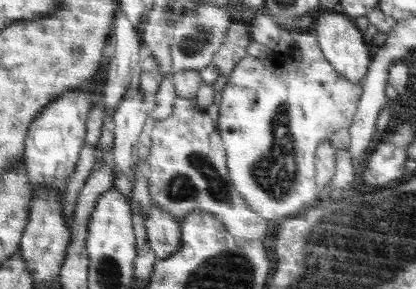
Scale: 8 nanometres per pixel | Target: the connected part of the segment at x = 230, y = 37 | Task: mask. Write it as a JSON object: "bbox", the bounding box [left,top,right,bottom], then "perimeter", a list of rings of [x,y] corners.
{"bbox":[212,20,251,76],"perimeter":[[[232,20],[222,46],[214,55],[212,62],[220,75],[228,76],[233,71],[238,61],[247,55],[251,41],[250,27],[241,21]]]}

